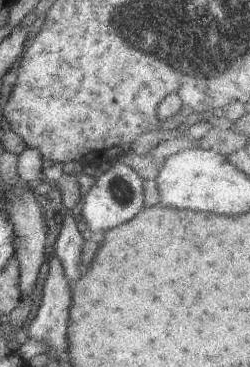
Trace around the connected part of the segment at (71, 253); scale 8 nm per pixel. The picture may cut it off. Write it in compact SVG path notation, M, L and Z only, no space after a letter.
M68 210L64 215L63 225L54 244L54 252L61 260L67 279L78 280L82 271L78 268L83 242L82 233L78 230L75 216Z

